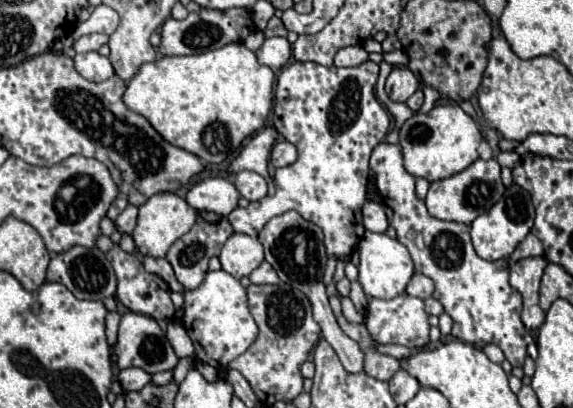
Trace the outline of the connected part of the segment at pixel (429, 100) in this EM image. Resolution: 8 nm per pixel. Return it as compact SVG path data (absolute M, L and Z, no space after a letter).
M416 76L418 78L418 82L420 82L420 88L422 88L422 92L424 92L424 96L426 96L426 102L422 104L422 108L420 108L420 112L430 112L434 106L436 106L436 102L442 98L440 96L440 92L436 90L436 88L432 88L432 86L426 86L426 84L422 84L422 80L420 80L420 76Z

